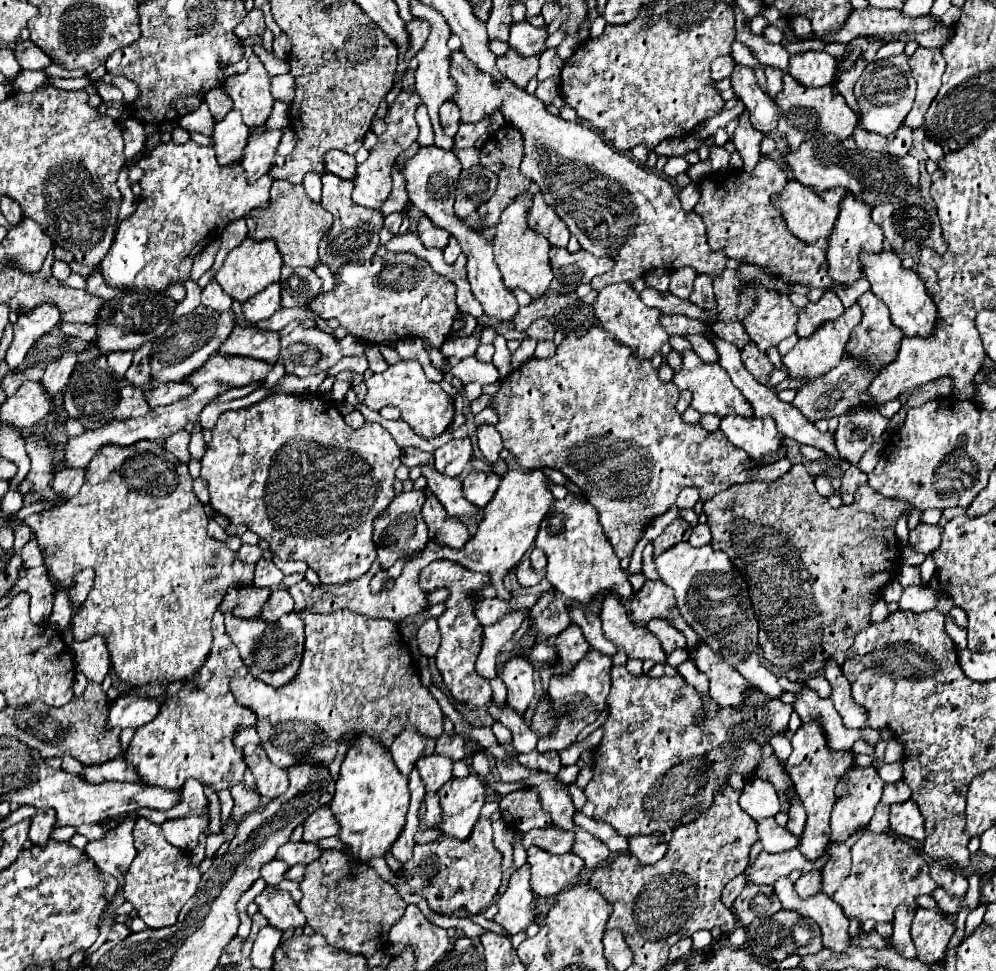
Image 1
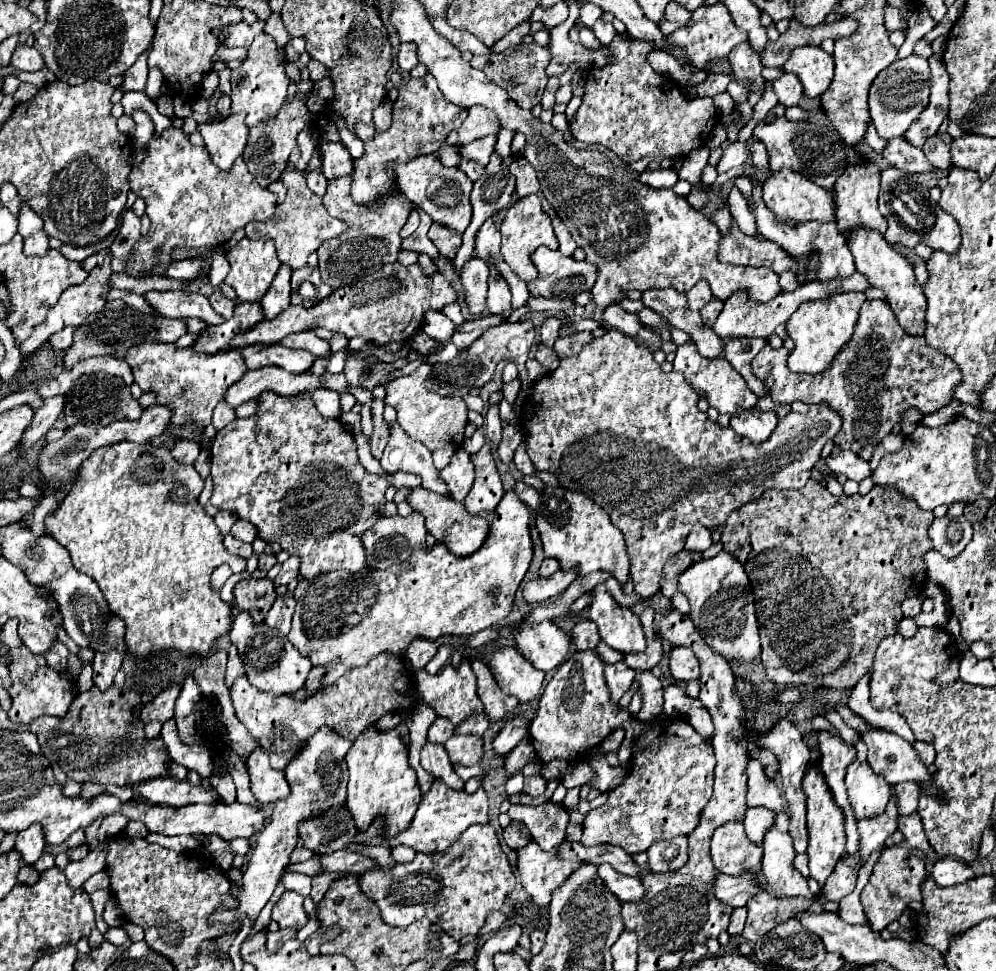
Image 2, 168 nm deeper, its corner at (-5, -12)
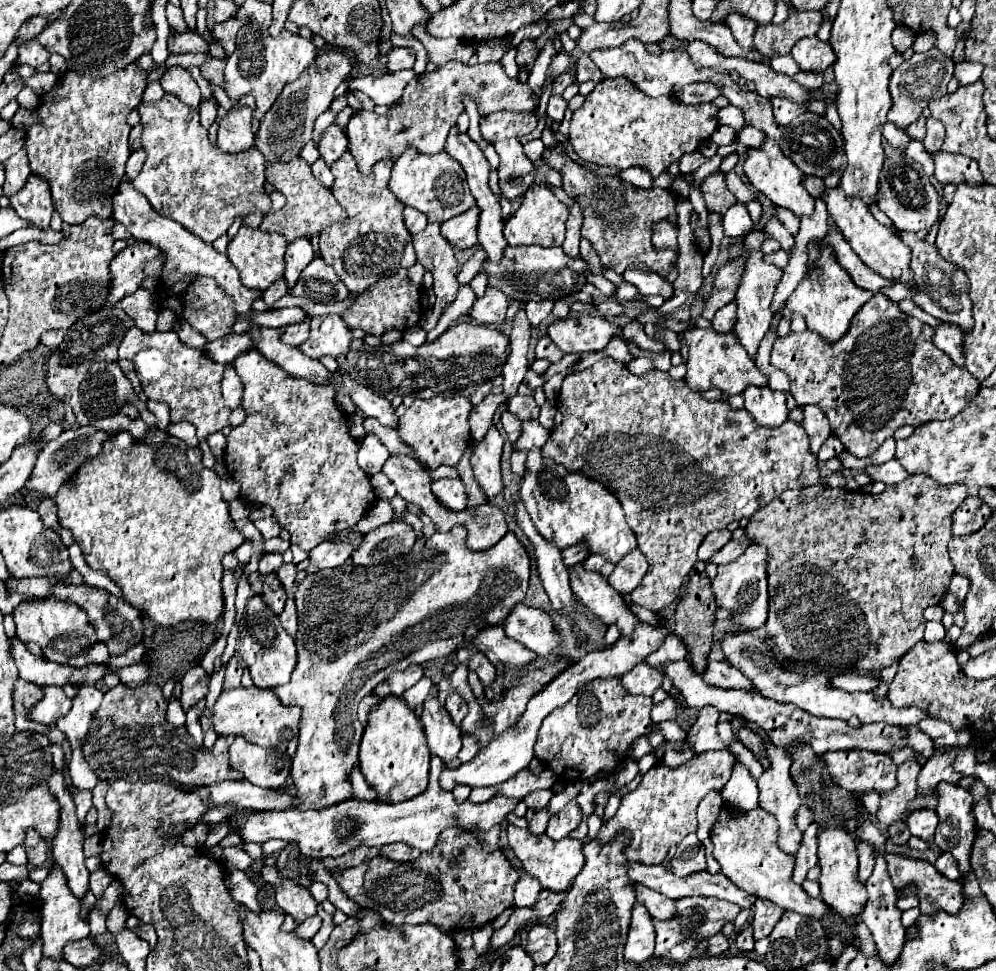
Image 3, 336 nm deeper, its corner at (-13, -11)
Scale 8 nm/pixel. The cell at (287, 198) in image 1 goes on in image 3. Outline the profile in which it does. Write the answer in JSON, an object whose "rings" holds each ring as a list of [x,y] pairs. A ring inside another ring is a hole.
{"rings":[[[296,157],[290,163],[268,163],[266,161],[266,179],[286,197],[286,205],[274,213],[266,215],[260,223],[262,231],[278,231],[284,235],[288,243],[300,237],[312,239],[314,235],[320,235],[324,229],[328,229],[332,223],[344,223],[346,215],[342,207],[338,205],[336,197],[332,195],[330,189],[326,189],[320,181],[316,181],[310,173],[310,165],[302,159]]]}

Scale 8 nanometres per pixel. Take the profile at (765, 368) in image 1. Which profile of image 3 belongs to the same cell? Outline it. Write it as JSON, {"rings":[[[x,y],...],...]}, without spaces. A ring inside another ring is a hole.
{"rings":[[[876,293],[868,303],[864,303],[854,315],[844,339],[830,347],[812,331],[778,337],[770,351],[770,365],[790,377],[790,391],[798,405],[804,407],[810,403],[822,409],[830,421],[832,433],[842,441],[844,451],[858,459],[870,457],[888,437],[894,435],[896,429],[904,425],[918,427],[920,423],[934,419],[952,419],[980,389],[980,383],[972,373],[956,365],[932,343],[932,327],[902,313],[884,293]]]}

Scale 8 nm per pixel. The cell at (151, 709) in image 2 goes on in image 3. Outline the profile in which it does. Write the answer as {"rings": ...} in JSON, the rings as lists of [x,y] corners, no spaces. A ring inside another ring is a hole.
{"rings":[[[192,667],[184,679],[182,679],[182,695],[178,701],[182,703],[182,709],[188,711],[196,701],[200,701],[208,693],[208,677],[202,667]]]}

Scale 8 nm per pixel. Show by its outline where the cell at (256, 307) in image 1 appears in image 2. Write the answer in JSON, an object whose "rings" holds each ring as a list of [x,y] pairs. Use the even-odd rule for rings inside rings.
{"rings":[[[282,264],[276,274],[276,280],[272,282],[272,288],[268,288],[264,298],[260,300],[266,318],[276,318],[282,310],[290,306],[290,276],[292,268],[288,264]]]}

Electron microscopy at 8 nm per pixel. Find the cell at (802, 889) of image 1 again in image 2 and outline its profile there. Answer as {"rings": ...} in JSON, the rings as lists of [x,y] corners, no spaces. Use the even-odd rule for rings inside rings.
{"rings":[[[840,862],[840,864],[836,864],[834,872],[828,876],[826,886],[822,888],[822,894],[828,900],[838,902],[838,900],[848,896],[856,888],[856,880],[858,880],[858,872],[854,868],[850,868],[848,864]]]}

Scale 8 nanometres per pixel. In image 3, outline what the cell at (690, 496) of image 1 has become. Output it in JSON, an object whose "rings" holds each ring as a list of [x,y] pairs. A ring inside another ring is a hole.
{"rings":[[[722,529],[722,531],[712,531],[704,537],[704,543],[698,549],[698,559],[700,561],[708,561],[722,545],[726,545],[730,541],[730,531]]]}

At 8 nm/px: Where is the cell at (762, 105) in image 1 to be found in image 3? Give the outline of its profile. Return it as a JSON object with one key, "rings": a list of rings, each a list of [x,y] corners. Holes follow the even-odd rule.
{"rings":[[[732,13],[732,15],[728,15],[726,25],[732,29],[732,35],[736,37],[736,41],[742,49],[754,49],[752,47],[752,35],[756,31],[756,23],[752,19],[746,19],[738,13]]]}

